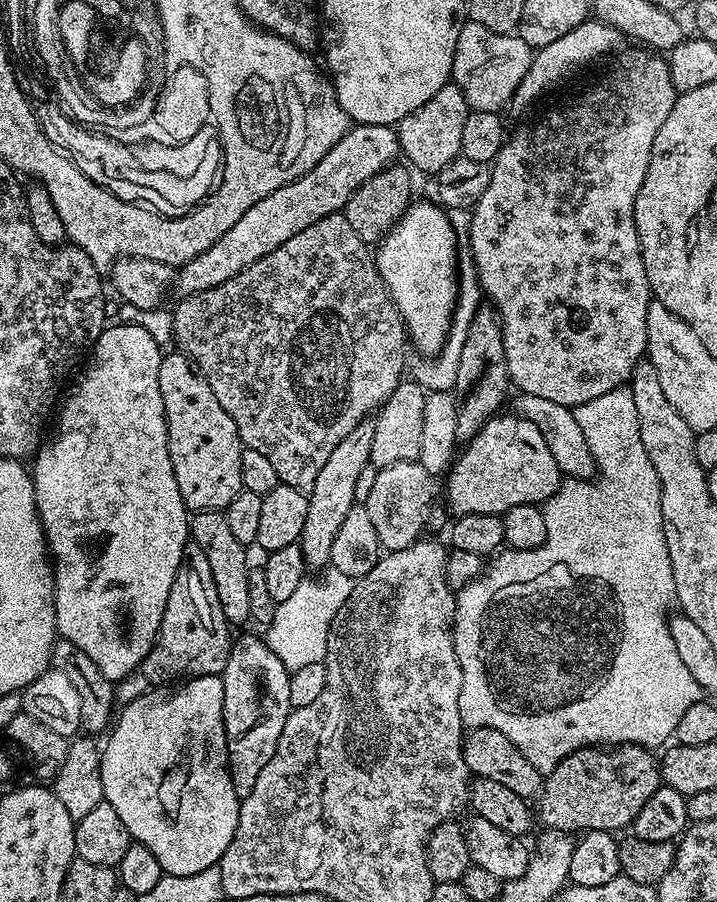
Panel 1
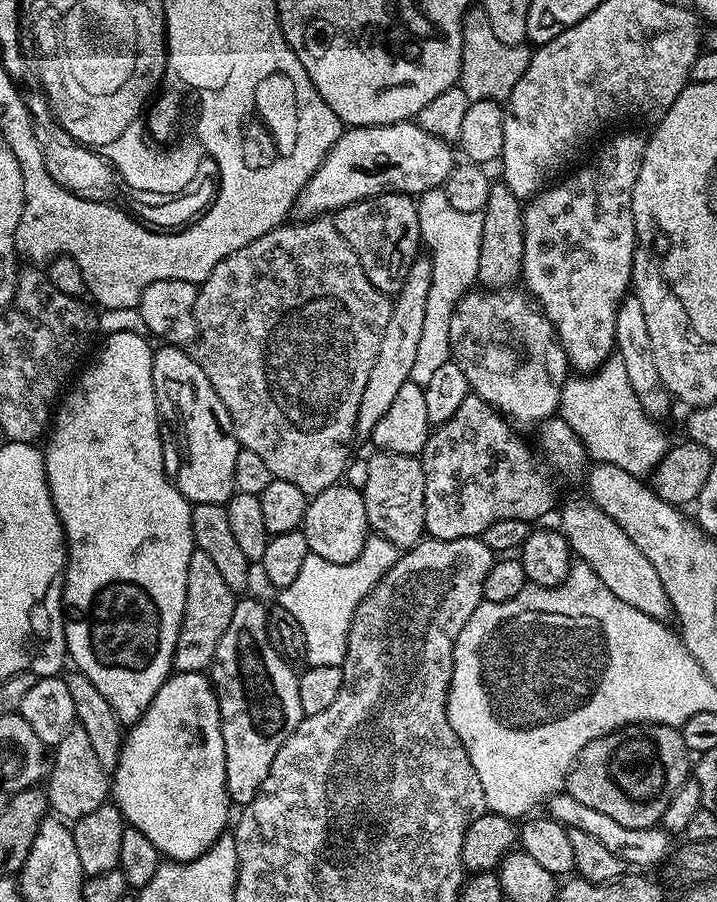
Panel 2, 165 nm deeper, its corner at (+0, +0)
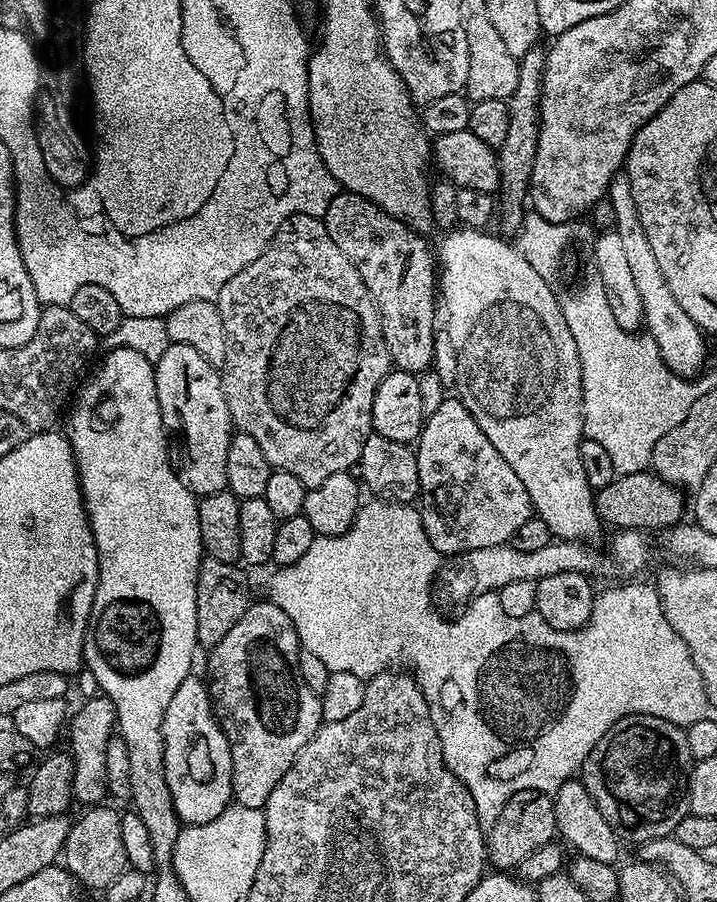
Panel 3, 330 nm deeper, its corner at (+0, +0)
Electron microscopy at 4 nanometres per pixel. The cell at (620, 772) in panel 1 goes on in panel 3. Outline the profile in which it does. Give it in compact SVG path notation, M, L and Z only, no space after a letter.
M627 716L614 722L614 726L602 734L594 750L590 750L584 759L582 782L590 798L594 798L594 806L602 810L602 818L610 822L621 841L633 840L633 845L639 846L647 840L657 840L675 833L678 822L682 822L688 812L688 774L692 763L681 725L653 716Z

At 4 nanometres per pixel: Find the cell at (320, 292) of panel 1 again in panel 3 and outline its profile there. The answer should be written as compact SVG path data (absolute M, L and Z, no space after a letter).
M292 215L285 227L276 232L266 250L254 262L234 274L229 282L223 284L214 303L221 315L226 342L226 355L220 365L222 394L225 395L233 425L239 431L250 434L254 442L258 442L258 447L262 449L262 454L266 454L266 462L272 469L294 474L294 478L298 478L298 482L302 482L307 489L320 485L324 479L330 478L330 474L355 469L361 456L362 446L365 445L366 438L373 433L374 394L382 378L391 371L392 363L389 351L386 349L385 338L382 337L381 320L376 304L370 298L357 268L330 238L323 219L310 215Z

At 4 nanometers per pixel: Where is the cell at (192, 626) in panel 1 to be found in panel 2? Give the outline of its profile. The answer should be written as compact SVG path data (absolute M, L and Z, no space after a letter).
M193 551L190 570L186 574L184 617L178 634L178 646L172 659L172 666L176 672L207 673L211 669L218 642L222 642L222 634L226 634L230 618L234 618L237 599L237 593L232 592L230 586L226 586L221 572L214 567L214 561L205 552Z

